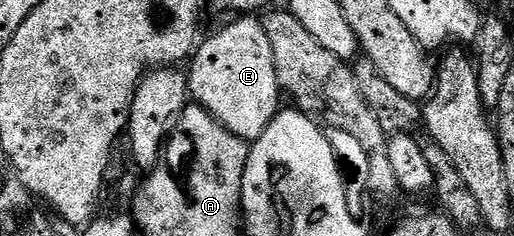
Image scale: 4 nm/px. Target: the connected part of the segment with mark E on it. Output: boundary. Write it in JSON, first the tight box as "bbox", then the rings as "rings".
{"bbox":[186,16,282,140],"rings":[[[240,16],[232,22],[229,26],[224,26],[221,30],[216,30],[204,43],[201,41],[199,45],[195,47],[194,53],[191,55],[190,63],[192,62],[192,71],[187,71],[186,77],[188,80],[188,93],[190,95],[191,101],[195,105],[203,107],[204,110],[208,112],[226,130],[229,134],[239,140],[255,140],[262,136],[262,132],[273,120],[276,119],[278,111],[281,109],[282,103],[280,103],[280,98],[282,99],[282,91],[280,89],[280,83],[276,80],[276,65],[272,63],[272,46],[268,42],[268,35],[266,33],[265,27],[263,25],[259,26],[256,23],[257,19],[252,16]]]}

